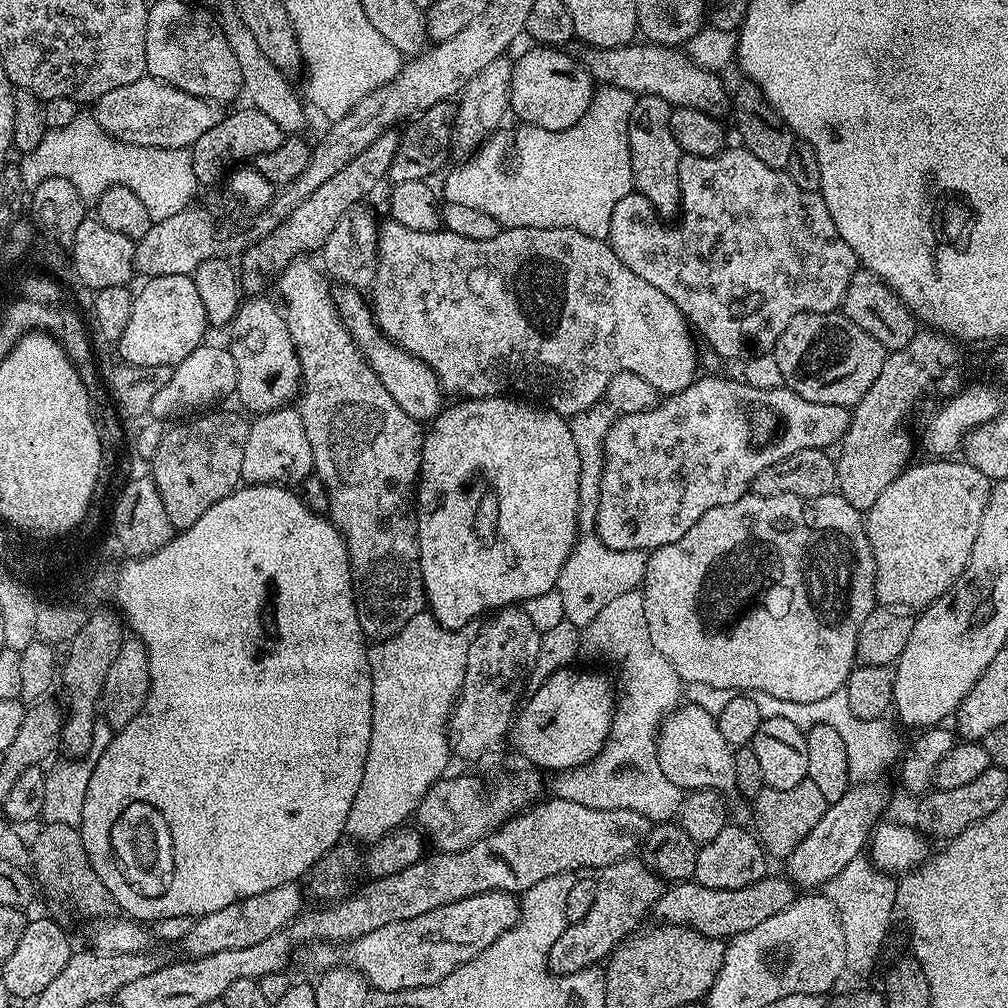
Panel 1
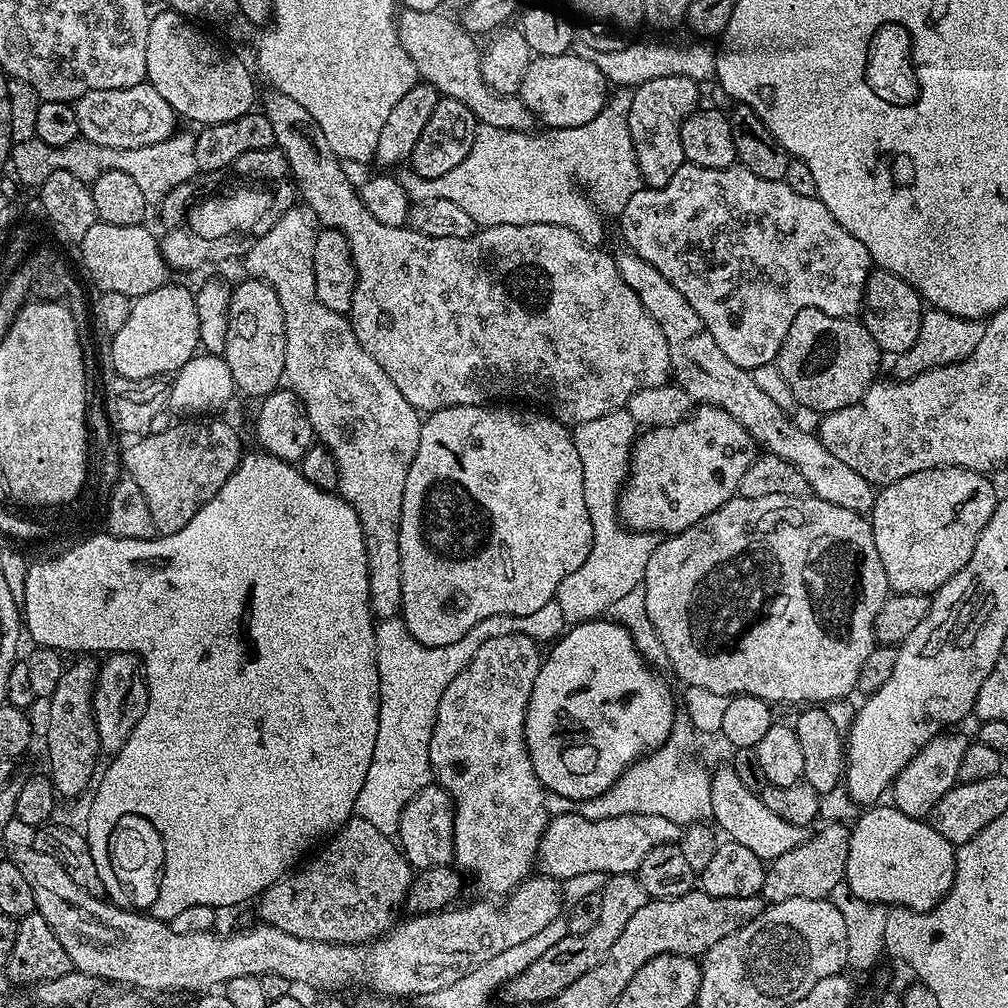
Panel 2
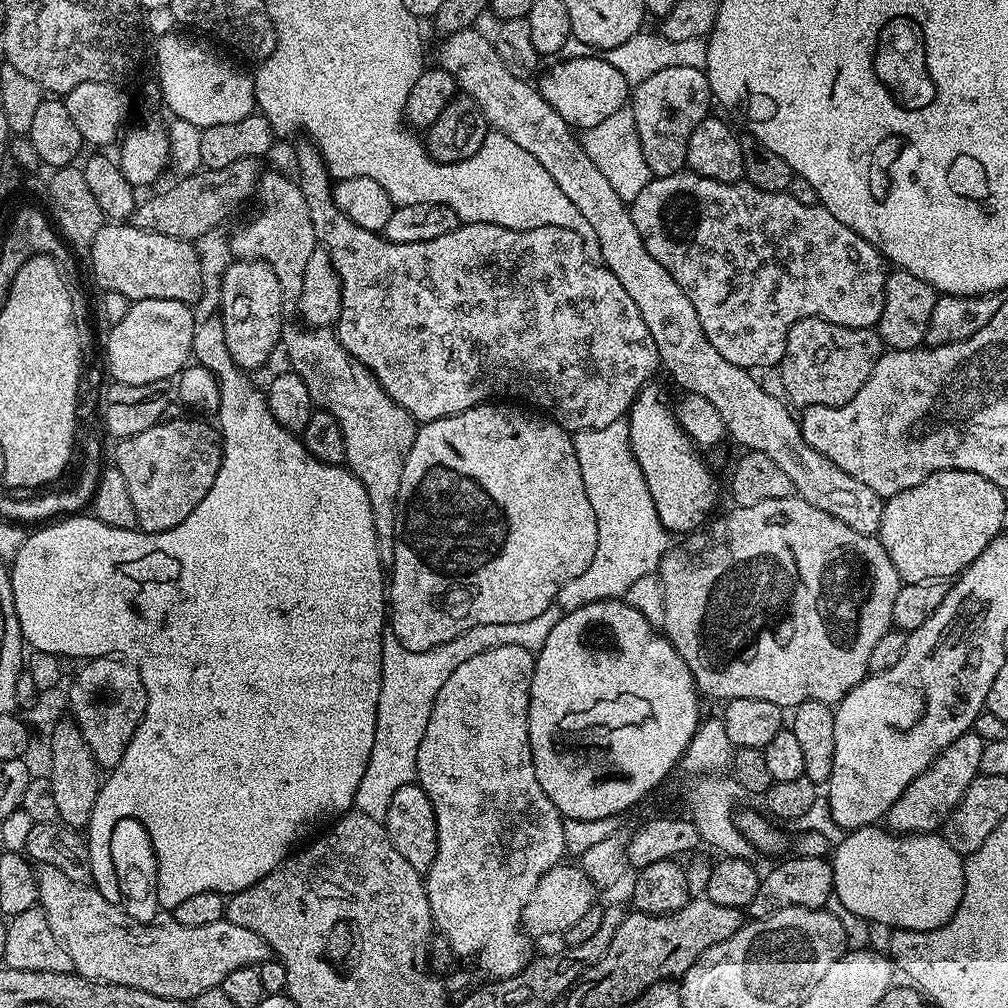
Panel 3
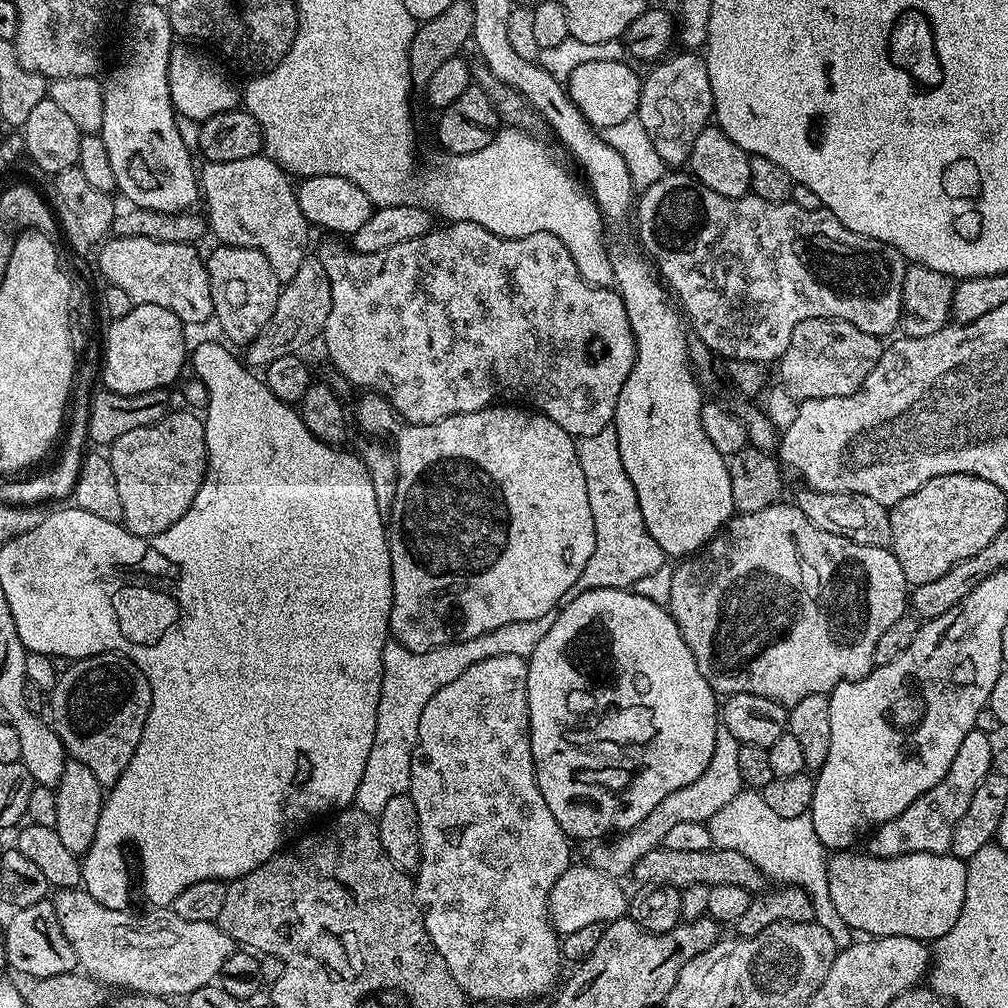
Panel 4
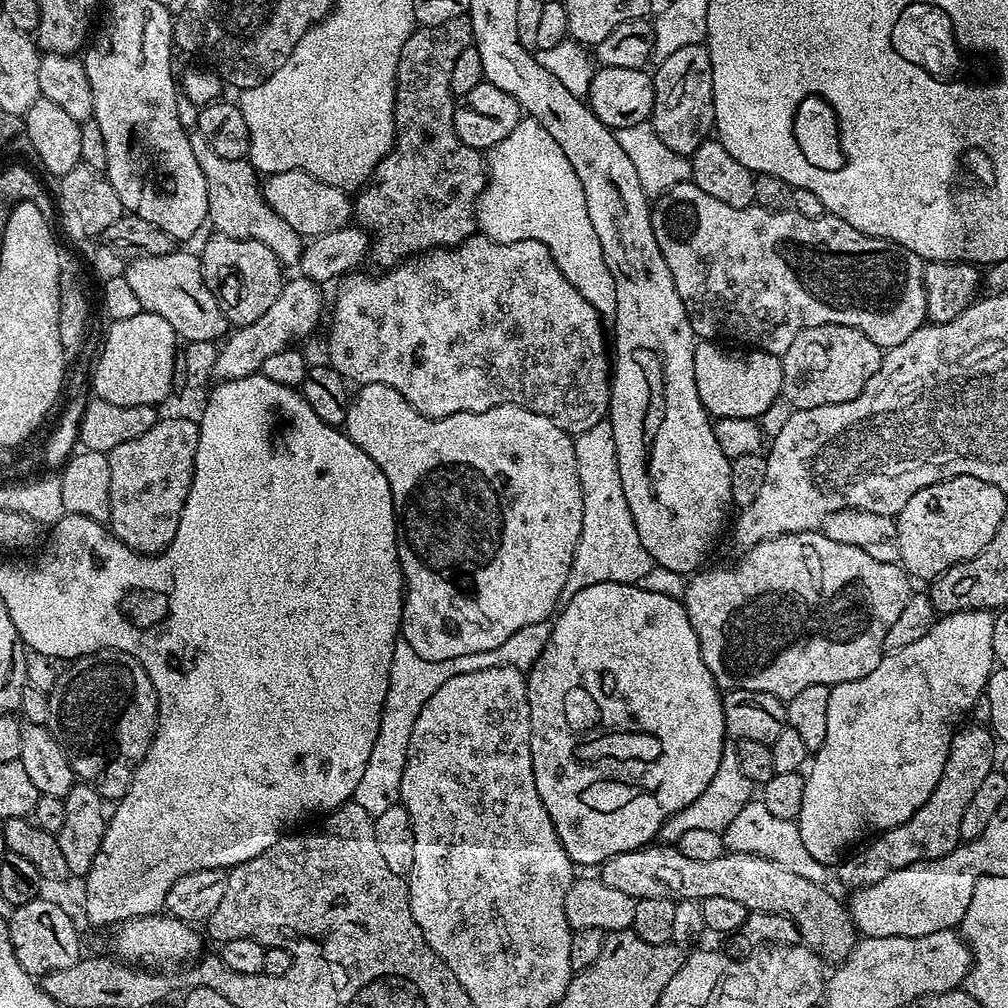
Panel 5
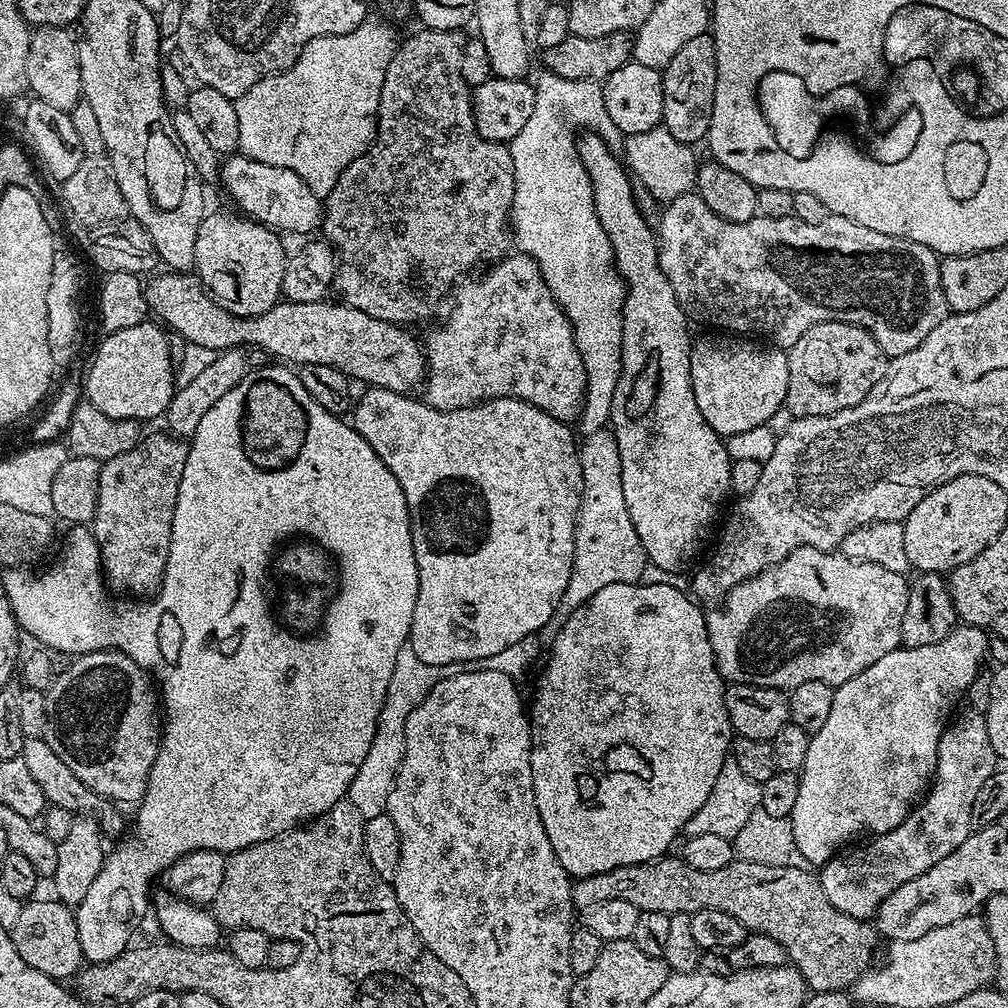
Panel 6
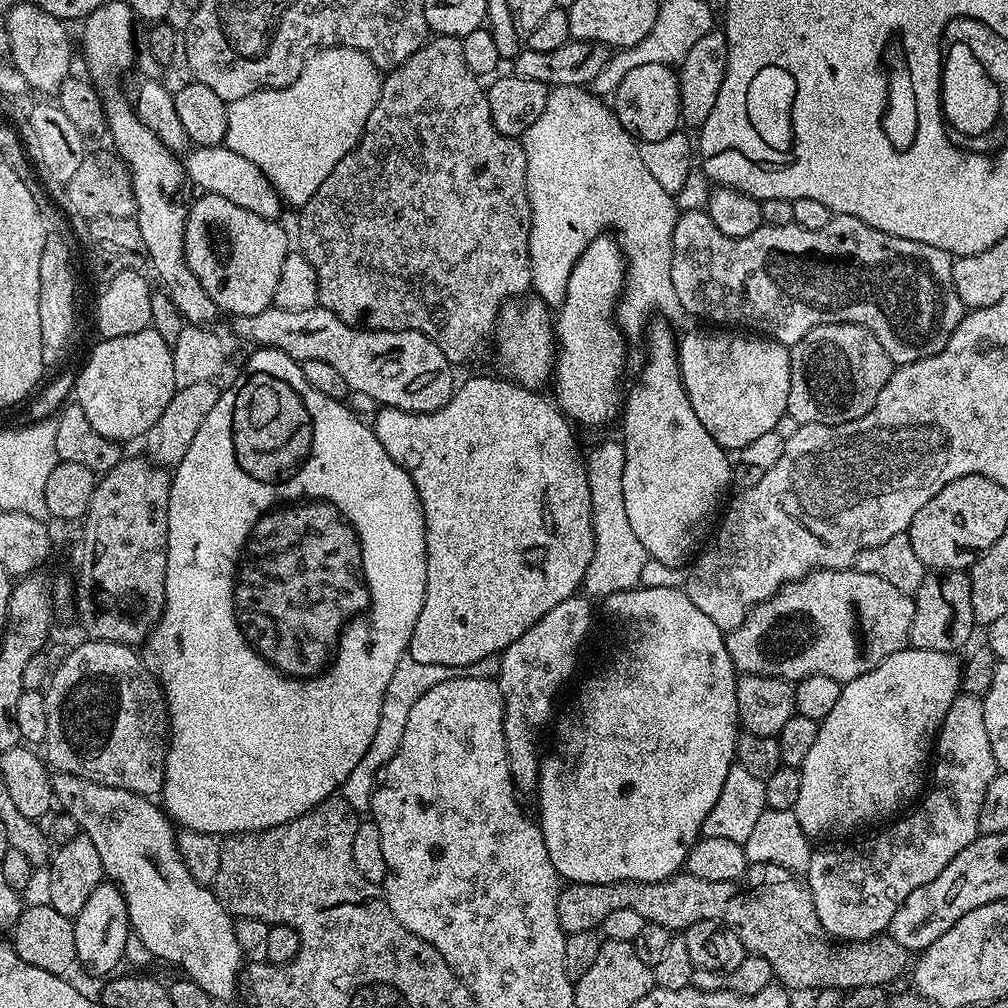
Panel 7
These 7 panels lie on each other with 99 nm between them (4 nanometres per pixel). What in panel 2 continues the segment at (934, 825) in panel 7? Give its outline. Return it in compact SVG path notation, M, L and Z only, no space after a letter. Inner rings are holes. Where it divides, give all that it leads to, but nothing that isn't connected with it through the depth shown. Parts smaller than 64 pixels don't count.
M945 730L926 742L926 746L922 746L922 750L918 750L918 754L906 762L906 766L892 781L891 803L902 810L902 814L915 820L931 817L934 806L938 806L938 798L942 798L942 794L949 792L958 783L962 758L966 758L970 740L956 731L960 730Z

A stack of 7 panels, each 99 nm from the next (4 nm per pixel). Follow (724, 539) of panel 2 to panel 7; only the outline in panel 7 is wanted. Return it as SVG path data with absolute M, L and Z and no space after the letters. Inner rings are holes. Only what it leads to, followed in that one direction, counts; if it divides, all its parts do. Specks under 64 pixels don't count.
M855 567L818 568L801 580L783 584L769 600L763 600L744 615L744 621L727 633L728 653L737 673L746 676L773 676L797 681L814 674L826 674L841 685L874 670L890 654L909 647L910 622L914 622L914 599L909 593L890 586L886 578L862 574Z

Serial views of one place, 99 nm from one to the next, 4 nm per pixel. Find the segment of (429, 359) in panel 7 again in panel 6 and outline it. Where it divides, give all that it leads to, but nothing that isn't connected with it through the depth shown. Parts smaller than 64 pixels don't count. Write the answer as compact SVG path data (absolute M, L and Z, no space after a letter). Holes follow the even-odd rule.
M171 270L165 273L165 276L156 276L152 281L147 281L149 309L157 321L180 334L189 344L206 346L216 353L224 352L227 348L243 349L244 344L248 344L292 366L334 366L353 381L361 380L364 386L405 394L415 393L426 379L426 353L421 341L416 341L408 333L411 331L401 325L370 318L370 314L362 314L362 310L350 308L343 302L328 304L327 299L318 302L277 302L261 316L235 316L209 296L208 289L195 275Z

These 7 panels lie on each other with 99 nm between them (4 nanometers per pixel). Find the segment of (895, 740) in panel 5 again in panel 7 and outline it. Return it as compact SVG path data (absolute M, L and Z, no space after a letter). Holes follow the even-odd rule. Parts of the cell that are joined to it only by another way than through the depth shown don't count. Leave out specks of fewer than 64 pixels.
M909 646L903 648L901 652L890 654L890 658L883 660L874 670L854 678L841 687L834 710L830 710L830 714L826 714L826 718L819 721L818 738L814 738L814 747L810 750L810 754L806 754L806 762L799 768L800 777L802 778L802 790L798 790L798 802L794 811L798 818L798 826L802 826L802 830L808 835L809 840L819 842L819 840L826 839L827 836L848 836L859 824L881 823L880 825L883 825L885 822L891 821L897 814L903 813L925 791L926 768L924 772L924 763L927 762L928 756L930 760L930 753L933 751L934 741L940 731L940 724L946 718L946 710L950 710L954 698L961 691L961 667L962 660L959 655L951 652L939 652L938 650L922 650L921 648Z

